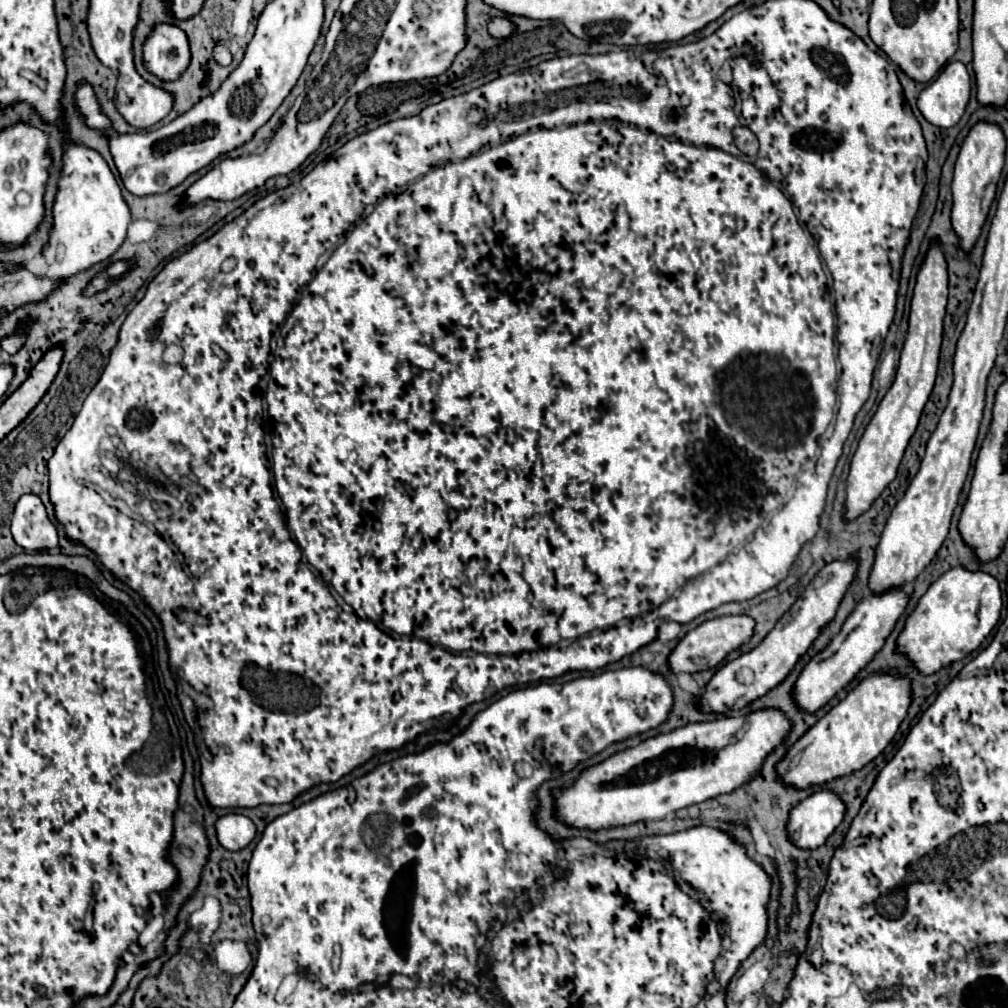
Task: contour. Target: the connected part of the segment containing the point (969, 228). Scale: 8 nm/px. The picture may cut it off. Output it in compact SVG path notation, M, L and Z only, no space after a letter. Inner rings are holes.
M978 122L966 136L962 150L958 154L956 168L954 168L954 180L952 180L952 196L954 196L952 228L958 236L960 248L966 254L972 252L978 236L982 234L982 226L988 218L990 204L994 202L996 186L998 186L998 180L1004 168L1004 150L1006 150L1006 140L1004 140L1002 130L994 124Z

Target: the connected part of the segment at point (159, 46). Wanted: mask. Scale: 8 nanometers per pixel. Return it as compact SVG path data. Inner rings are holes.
M162 24L144 42L144 62L162 80L174 80L188 66L188 38L178 26Z

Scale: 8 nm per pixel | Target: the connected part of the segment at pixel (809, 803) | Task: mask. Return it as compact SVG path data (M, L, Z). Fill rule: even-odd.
M830 788L818 790L802 800L788 820L788 832L798 848L818 848L840 826L846 816L844 800Z

